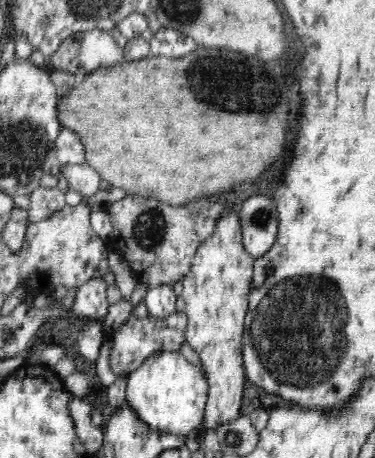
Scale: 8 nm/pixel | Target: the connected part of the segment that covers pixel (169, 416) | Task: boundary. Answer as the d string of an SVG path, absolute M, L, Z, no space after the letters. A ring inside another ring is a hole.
M164 350L164 352L155 353L152 354L152 357L146 358L144 363L138 366L138 369L129 374L125 390L125 400L129 408L137 414L137 418L144 425L150 427L151 430L188 437L193 436L203 425L208 391L209 386L200 367L188 362L180 352L166 352Z

